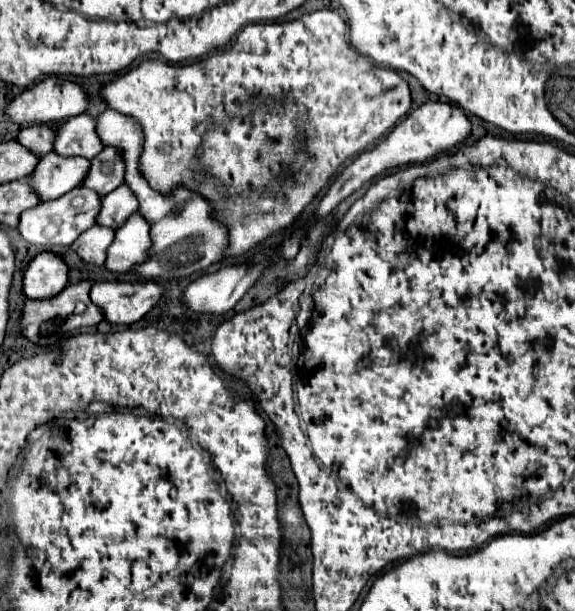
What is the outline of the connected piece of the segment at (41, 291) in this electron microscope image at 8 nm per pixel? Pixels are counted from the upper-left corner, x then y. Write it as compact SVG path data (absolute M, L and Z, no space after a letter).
M41 251L27 267L23 291L29 299L47 299L57 295L69 281L69 267L61 255Z

